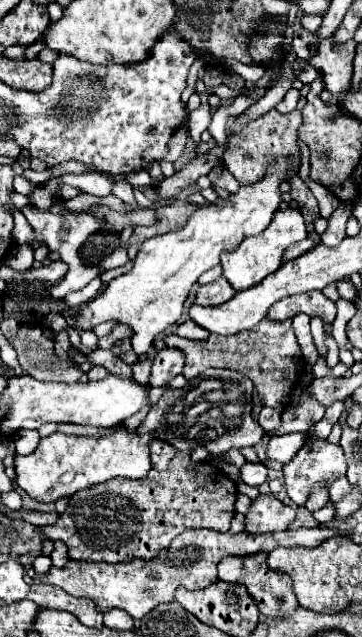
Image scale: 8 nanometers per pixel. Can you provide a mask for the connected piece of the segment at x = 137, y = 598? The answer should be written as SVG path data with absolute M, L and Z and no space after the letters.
M300 528L300 530L284 530L274 534L230 534L230 532L216 532L216 530L186 530L176 536L168 550L162 550L158 558L152 562L132 560L124 564L88 564L88 562L74 562L70 560L64 568L52 568L48 574L40 574L31 578L25 575L26 583L51 584L66 590L70 596L76 598L90 598L100 608L100 612L108 612L112 608L124 610L134 620L146 616L154 606L168 604L174 600L174 590L184 586L186 590L200 590L214 582L218 582L218 562L224 556L248 556L256 552L272 552L276 546L302 546L314 548L326 542L326 538L342 536L340 530L334 528Z

